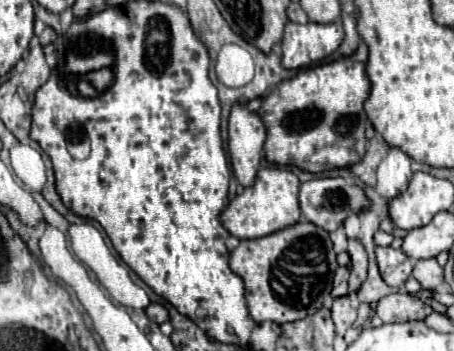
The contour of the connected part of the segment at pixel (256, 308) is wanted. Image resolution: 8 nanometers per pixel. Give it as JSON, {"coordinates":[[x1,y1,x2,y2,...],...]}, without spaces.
{"coordinates":[[298,221,266,237,240,241,230,253,230,267,246,283,248,309,256,323,290,323,322,307,324,299,330,295,338,263,328,231,310,221]]}

